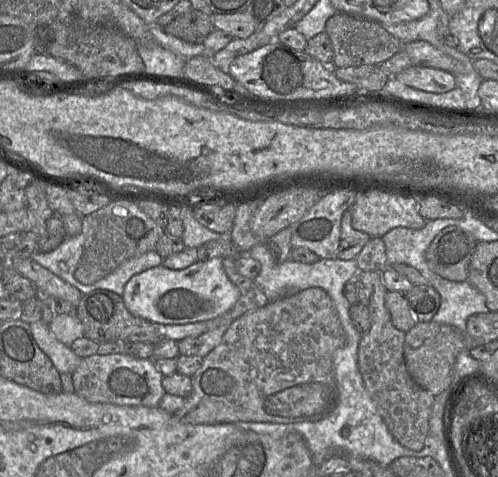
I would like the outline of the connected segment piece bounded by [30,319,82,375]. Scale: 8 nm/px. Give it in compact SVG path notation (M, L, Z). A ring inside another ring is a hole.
M42 319L30 323L33 337L39 348L50 358L60 374L73 374L82 358L77 356L70 346L61 343L50 331Z

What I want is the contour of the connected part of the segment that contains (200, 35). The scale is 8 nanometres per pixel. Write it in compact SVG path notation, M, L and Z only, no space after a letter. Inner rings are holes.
M191 8L163 28L166 33L186 42L202 43L215 29L211 15Z

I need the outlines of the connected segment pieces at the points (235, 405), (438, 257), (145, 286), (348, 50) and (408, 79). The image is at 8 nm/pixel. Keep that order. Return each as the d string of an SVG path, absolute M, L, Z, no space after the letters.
M308 288L300 293L247 311L236 319L225 332L220 344L204 358L200 369L192 376L192 392L174 415L183 423L192 425L242 422L267 422L291 424L317 422L331 415L338 406L338 389L333 374L333 354L346 344L346 334L341 325L337 309L330 296L321 288Z
M448 226L432 240L425 259L430 269L454 282L468 279L469 265L477 245L476 239L457 226Z
M222 258L197 261L182 270L171 270L163 265L150 268L134 275L126 283L122 295L126 308L134 316L150 322L170 325L203 322L217 318L231 310L240 297L238 288L229 280L224 271Z
M337 12L331 16L326 22L324 32L332 43L333 66L336 68L379 65L392 58L403 47L403 43L386 31L379 22L344 12Z
M411 65L394 77L409 87L430 93L445 93L457 86L453 74L425 66Z

